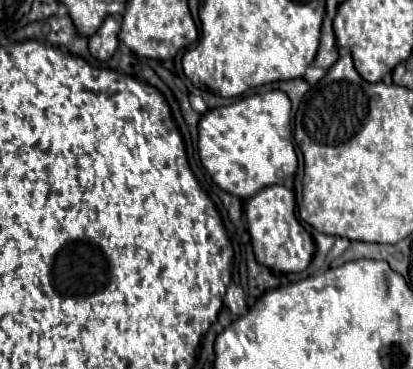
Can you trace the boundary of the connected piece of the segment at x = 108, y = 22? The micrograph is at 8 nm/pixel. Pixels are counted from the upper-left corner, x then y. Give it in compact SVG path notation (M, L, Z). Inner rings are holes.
M105 17L105 21L97 29L97 33L89 37L89 51L91 51L91 55L95 59L99 59L99 61L109 59L115 53L117 45L119 45L117 33L119 33L119 23L113 17Z

